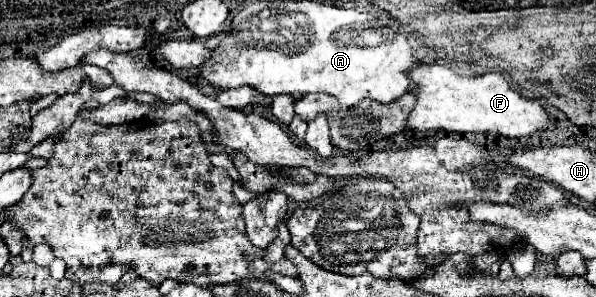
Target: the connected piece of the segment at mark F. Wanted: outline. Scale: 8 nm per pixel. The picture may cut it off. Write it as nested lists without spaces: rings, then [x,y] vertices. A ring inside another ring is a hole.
[[[422,64],[416,66],[410,72],[412,80],[418,82],[418,88],[414,88],[414,92],[418,94],[418,102],[408,118],[408,128],[412,130],[448,130],[448,132],[478,132],[478,134],[500,134],[506,138],[526,138],[532,136],[534,132],[544,130],[552,116],[550,112],[542,106],[540,98],[526,98],[522,96],[508,80],[502,72],[486,72],[480,76],[462,76],[458,72],[454,72],[448,66],[440,66],[440,64]]]

